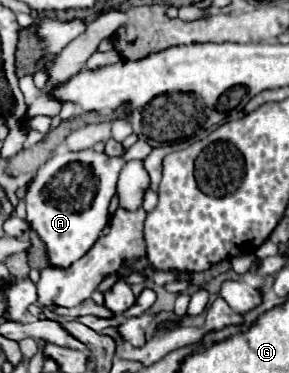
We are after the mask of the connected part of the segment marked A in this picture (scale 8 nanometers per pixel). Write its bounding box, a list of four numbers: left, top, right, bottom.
[24,138,151,268]

